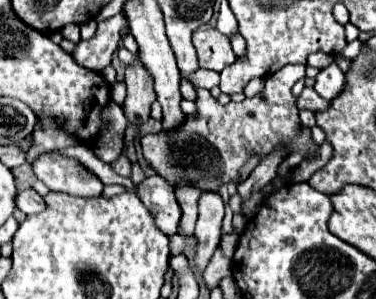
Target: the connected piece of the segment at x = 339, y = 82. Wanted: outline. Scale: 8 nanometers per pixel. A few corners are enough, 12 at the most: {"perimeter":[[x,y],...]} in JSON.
{"perimeter":[[337,63],[321,69],[315,77],[315,91],[333,99],[345,87]]}

